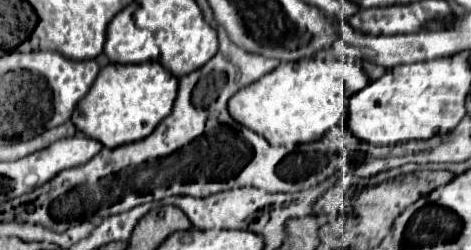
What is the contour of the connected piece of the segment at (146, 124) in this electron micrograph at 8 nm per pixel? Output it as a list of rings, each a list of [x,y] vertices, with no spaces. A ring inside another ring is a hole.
[[[159,63],[139,65],[105,65],[101,75],[93,81],[89,95],[81,99],[77,111],[73,111],[73,125],[91,139],[97,139],[103,147],[113,149],[125,143],[145,139],[153,129],[171,113],[177,97],[179,81],[169,75]]]

